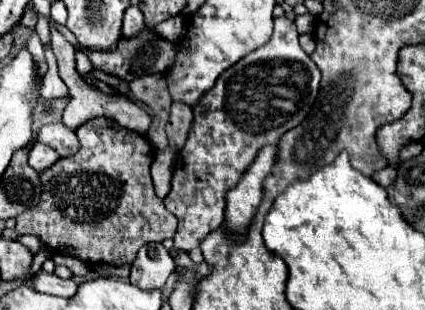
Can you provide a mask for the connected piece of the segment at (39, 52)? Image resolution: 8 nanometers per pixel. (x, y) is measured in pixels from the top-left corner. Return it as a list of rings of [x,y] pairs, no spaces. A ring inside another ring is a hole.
[[[32,31],[32,37],[30,37],[30,43],[28,43],[28,51],[30,51],[30,55],[32,57],[36,57],[36,61],[38,61],[38,71],[42,73],[42,77],[44,77],[44,73],[48,71],[48,65],[46,65],[46,57],[44,57],[44,47],[42,47],[42,43],[40,43],[40,39],[38,39],[38,35],[36,35],[36,31]]]

